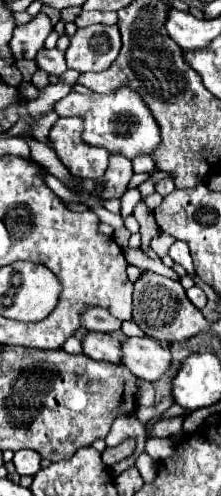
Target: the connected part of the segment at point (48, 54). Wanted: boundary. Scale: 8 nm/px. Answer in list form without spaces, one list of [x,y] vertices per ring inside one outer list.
[[[41,49],[35,61],[37,61],[37,67],[47,71],[49,75],[63,75],[67,71],[65,53],[59,49]]]

